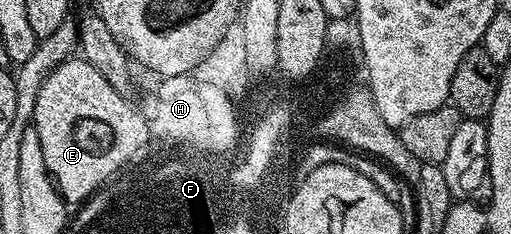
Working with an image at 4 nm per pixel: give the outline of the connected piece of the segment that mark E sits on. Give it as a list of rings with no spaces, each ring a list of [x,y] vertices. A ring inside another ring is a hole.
[[[71,57],[58,65],[45,79],[37,95],[34,105],[31,126],[38,133],[38,141],[42,143],[42,157],[46,161],[46,169],[56,184],[60,198],[65,204],[80,205],[95,193],[96,182],[112,171],[125,156],[134,150],[145,149],[149,142],[149,130],[141,124],[141,112],[128,104],[125,96],[116,92],[112,85],[98,73],[97,69],[83,57]]]

